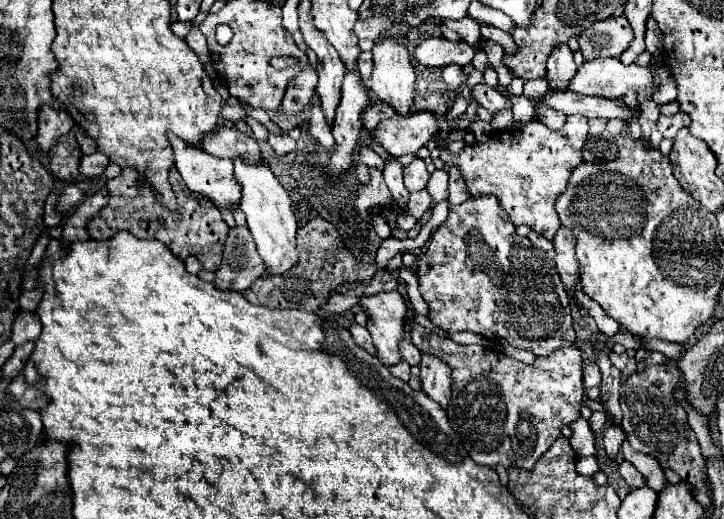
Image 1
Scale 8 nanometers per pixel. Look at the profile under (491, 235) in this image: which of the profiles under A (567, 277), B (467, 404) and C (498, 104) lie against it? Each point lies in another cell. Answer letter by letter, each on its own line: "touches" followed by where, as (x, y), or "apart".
A: touches (558, 272)
B: touches (555, 350)
C: apart

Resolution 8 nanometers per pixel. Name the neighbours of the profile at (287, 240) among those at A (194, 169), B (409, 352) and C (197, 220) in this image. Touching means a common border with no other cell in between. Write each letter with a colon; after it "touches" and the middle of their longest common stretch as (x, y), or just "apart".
A: touches (239, 183)
B: apart
C: apart

